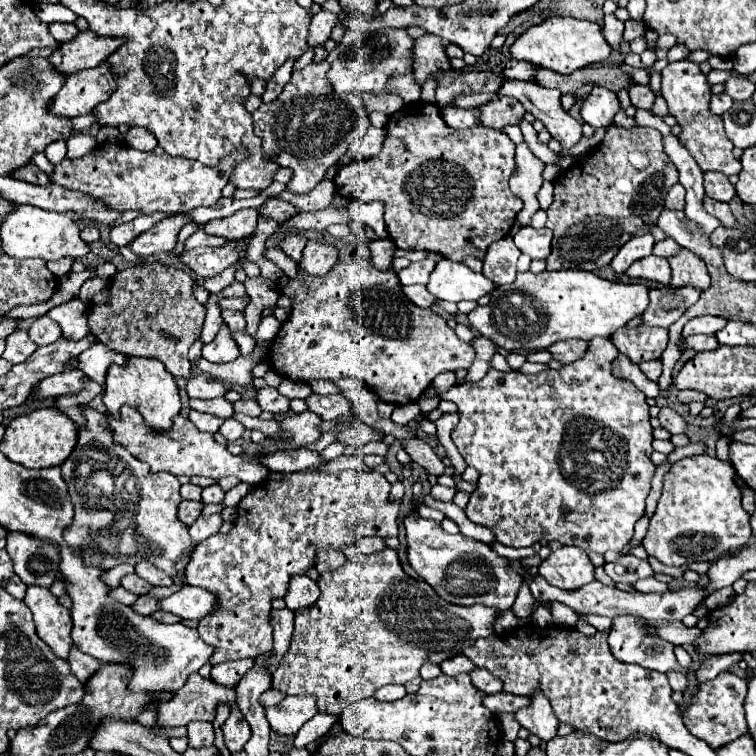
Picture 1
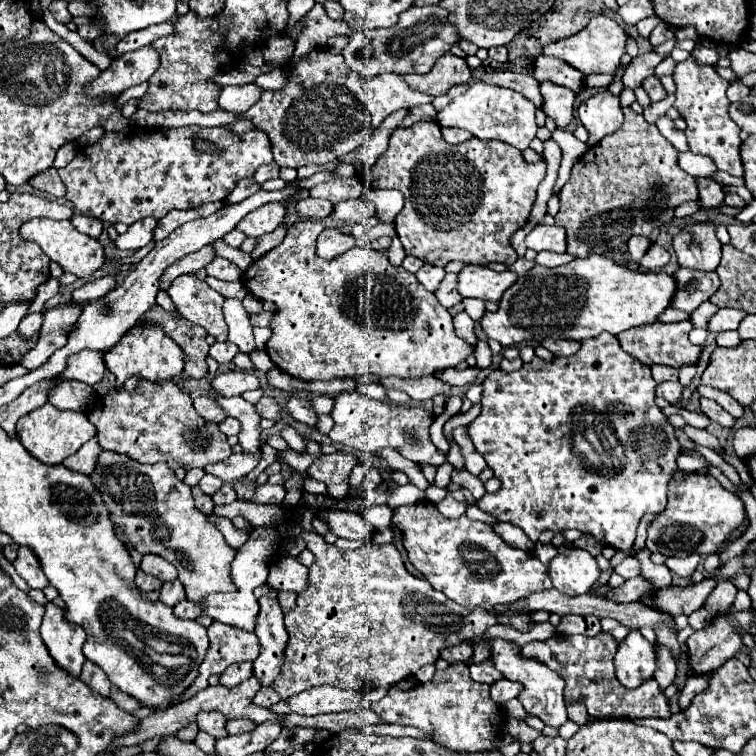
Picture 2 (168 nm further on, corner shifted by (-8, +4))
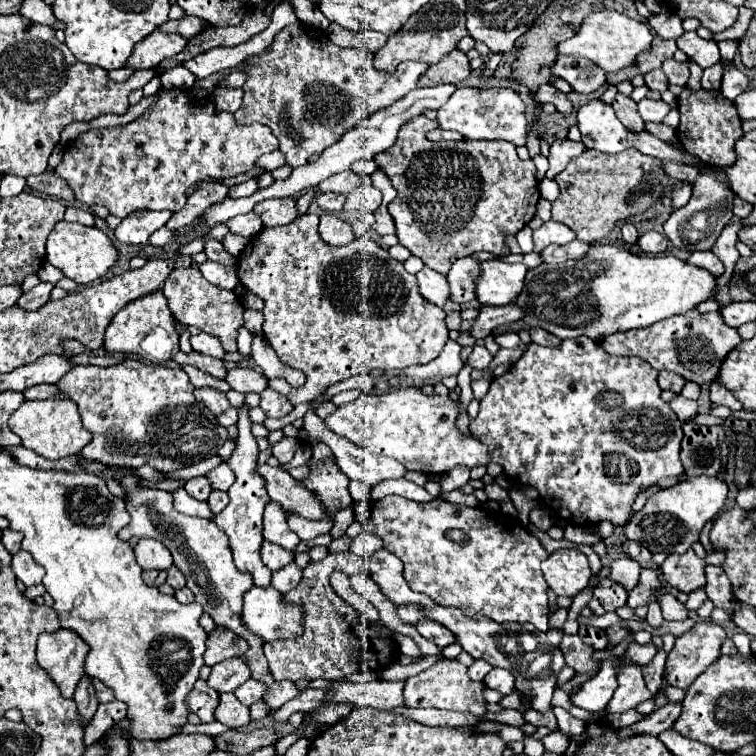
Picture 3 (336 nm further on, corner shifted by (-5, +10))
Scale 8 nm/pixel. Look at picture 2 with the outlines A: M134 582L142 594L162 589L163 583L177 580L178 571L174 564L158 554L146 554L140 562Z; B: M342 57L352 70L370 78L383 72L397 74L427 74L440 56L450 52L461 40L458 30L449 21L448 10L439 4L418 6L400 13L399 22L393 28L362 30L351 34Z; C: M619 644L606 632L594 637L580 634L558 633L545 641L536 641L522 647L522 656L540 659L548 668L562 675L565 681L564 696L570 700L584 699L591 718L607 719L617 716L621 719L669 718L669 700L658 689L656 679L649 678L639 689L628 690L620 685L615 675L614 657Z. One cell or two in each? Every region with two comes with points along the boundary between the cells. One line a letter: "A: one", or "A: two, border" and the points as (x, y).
A: two, border (140, 569), (157, 577), (162, 583)
B: one
C: one

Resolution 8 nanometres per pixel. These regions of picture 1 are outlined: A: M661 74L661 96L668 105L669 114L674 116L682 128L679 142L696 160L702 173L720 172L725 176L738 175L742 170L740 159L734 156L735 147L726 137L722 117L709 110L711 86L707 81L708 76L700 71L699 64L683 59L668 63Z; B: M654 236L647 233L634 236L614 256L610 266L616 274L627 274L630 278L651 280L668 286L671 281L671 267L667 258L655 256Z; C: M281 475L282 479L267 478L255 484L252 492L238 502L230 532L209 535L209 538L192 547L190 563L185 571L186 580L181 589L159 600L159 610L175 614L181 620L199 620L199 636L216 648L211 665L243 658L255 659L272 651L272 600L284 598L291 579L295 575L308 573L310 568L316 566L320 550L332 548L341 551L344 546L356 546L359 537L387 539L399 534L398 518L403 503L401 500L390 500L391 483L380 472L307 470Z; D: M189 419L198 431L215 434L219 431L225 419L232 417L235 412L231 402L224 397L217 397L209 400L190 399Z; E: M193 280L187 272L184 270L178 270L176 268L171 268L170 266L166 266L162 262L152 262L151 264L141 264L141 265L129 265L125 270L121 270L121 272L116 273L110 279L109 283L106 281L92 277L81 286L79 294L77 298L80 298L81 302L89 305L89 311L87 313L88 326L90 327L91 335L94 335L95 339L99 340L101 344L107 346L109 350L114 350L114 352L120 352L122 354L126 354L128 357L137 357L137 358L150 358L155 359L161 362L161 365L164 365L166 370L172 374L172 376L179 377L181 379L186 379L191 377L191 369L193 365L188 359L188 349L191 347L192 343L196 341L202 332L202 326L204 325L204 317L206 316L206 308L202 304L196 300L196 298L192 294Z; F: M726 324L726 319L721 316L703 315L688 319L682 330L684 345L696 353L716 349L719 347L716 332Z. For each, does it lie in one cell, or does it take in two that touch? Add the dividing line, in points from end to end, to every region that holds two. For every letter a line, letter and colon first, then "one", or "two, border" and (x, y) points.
A: one
B: two, border (652, 253), (636, 259), (625, 272)
C: two, border (184, 583), (202, 587), (210, 591), (217, 598), (217, 604), (214, 609), (199, 621)
D: two, border (192, 410), (196, 409), (225, 418)
E: two, border (107, 283), (107, 300), (90, 306)
F: two, border (714, 335), (693, 333), (683, 337)

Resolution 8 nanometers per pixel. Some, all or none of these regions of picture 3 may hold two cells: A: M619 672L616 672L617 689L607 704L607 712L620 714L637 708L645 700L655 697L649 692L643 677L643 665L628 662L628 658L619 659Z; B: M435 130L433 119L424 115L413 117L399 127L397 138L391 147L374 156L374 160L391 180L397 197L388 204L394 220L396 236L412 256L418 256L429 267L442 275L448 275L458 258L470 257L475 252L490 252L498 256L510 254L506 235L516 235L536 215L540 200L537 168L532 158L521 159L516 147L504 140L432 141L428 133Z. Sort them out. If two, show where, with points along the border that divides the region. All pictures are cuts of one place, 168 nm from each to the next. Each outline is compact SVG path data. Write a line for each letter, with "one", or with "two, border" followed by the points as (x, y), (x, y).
A: one
B: one

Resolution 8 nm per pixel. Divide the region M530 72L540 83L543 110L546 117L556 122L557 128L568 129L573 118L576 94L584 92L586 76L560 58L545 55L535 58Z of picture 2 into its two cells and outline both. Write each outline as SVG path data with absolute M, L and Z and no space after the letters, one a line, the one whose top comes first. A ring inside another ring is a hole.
M538 56L531 64L530 72L539 83L555 82L560 86L569 88L576 94L586 90L586 86L584 86L586 76L580 73L580 70L576 70L576 67L569 66L560 58Z
M555 82L540 83L540 90L543 96L543 110L546 117L556 122L557 128L568 129L573 118L573 104L576 93Z

